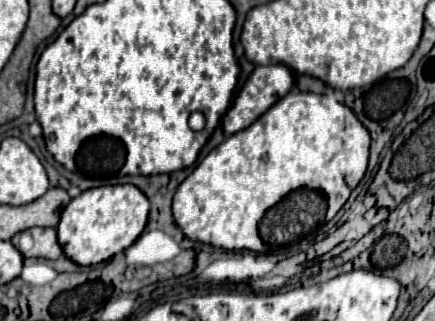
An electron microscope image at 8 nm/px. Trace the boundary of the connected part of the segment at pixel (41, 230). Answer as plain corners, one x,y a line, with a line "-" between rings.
32,227
26,231
20,231
12,237
14,247
24,257
42,257
42,259
58,259
64,255
60,243
58,243
58,231
54,227

